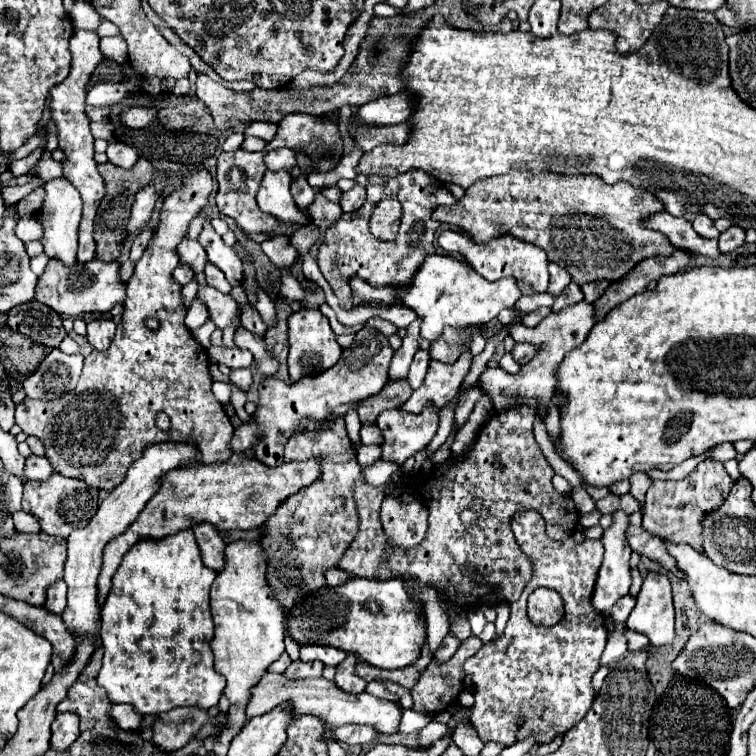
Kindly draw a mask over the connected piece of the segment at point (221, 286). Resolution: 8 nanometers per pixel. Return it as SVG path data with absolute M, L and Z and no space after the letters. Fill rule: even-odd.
M210 262L206 264L206 268L204 268L206 272L206 282L210 284L210 286L214 286L214 288L218 288L220 292L224 292L224 294L228 294L230 290L232 290L232 286L228 286L228 282L224 280L224 274L220 272L220 268L216 268L216 266L212 266Z

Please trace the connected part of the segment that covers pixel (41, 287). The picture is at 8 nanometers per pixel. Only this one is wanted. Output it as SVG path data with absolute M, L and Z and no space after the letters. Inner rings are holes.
M50 260L46 272L38 280L36 296L38 302L48 304L52 310L64 316L80 316L88 312L110 312L116 304L124 304L126 300L126 282L120 278L118 262L102 262L90 260L86 264L64 266L60 260Z

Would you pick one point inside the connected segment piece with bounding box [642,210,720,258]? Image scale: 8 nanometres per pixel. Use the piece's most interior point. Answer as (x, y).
(679, 231)

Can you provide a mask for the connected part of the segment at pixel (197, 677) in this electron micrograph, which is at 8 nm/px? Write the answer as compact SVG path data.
M190 528L160 540L144 538L128 550L112 578L112 588L102 606L100 634L104 644L104 660L96 682L106 690L110 702L132 704L142 716L162 714L176 706L210 708L218 704L226 680L216 672L214 654L210 648L214 624L208 596L214 578L216 572L202 562L200 548Z

